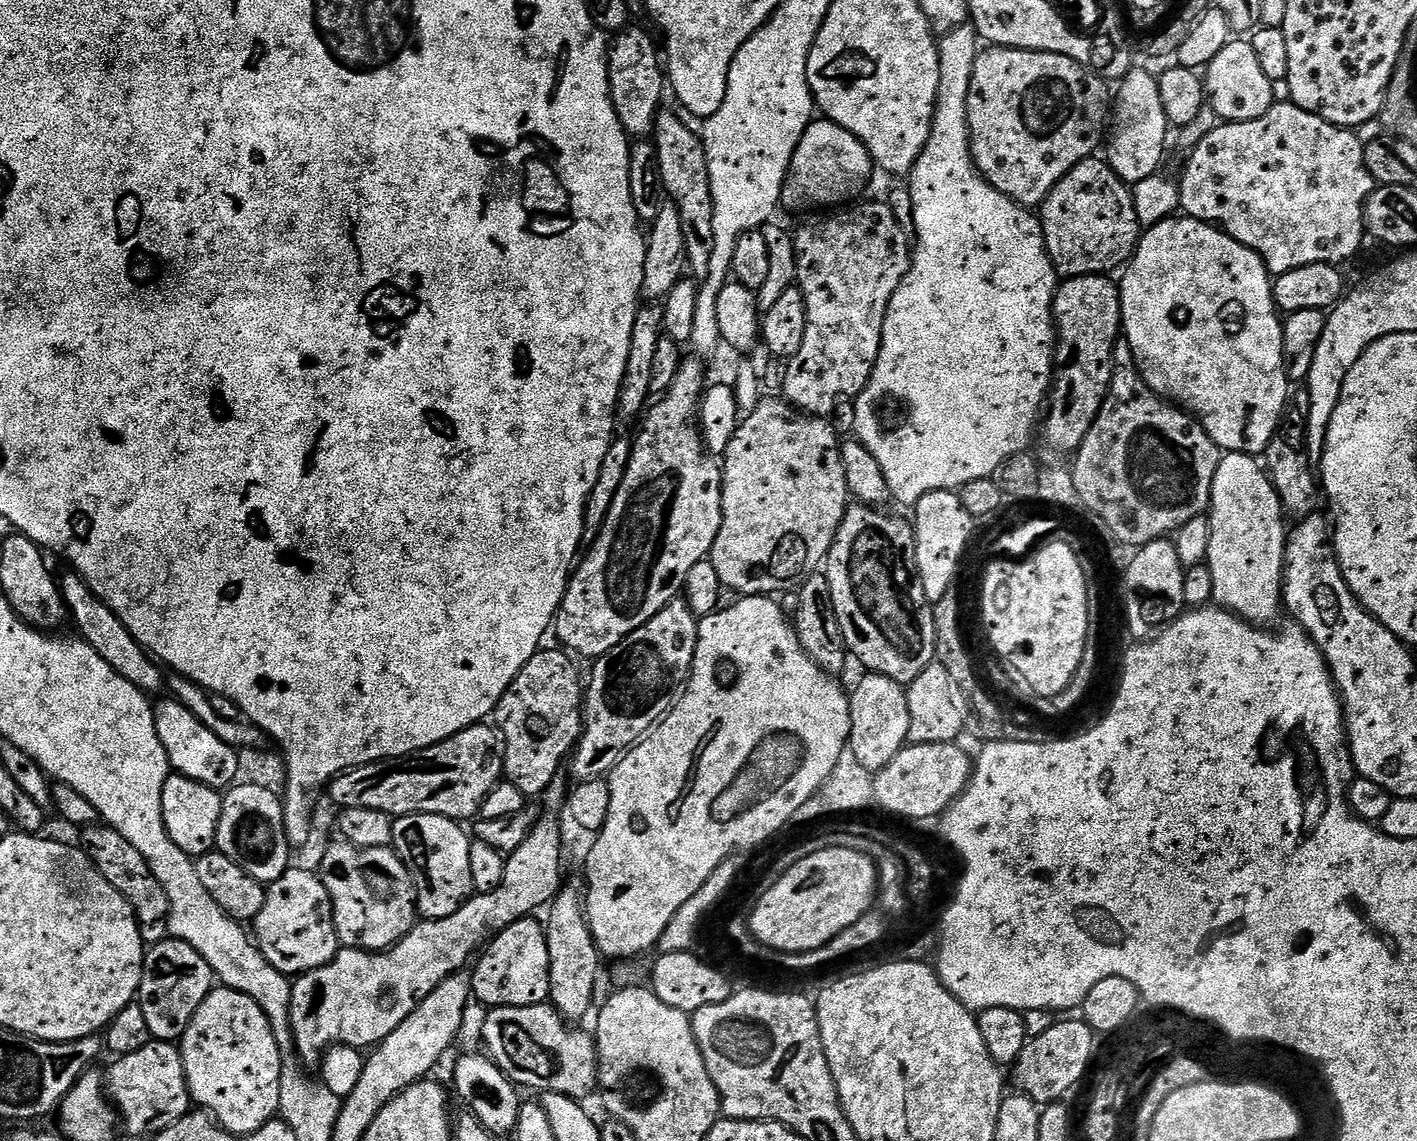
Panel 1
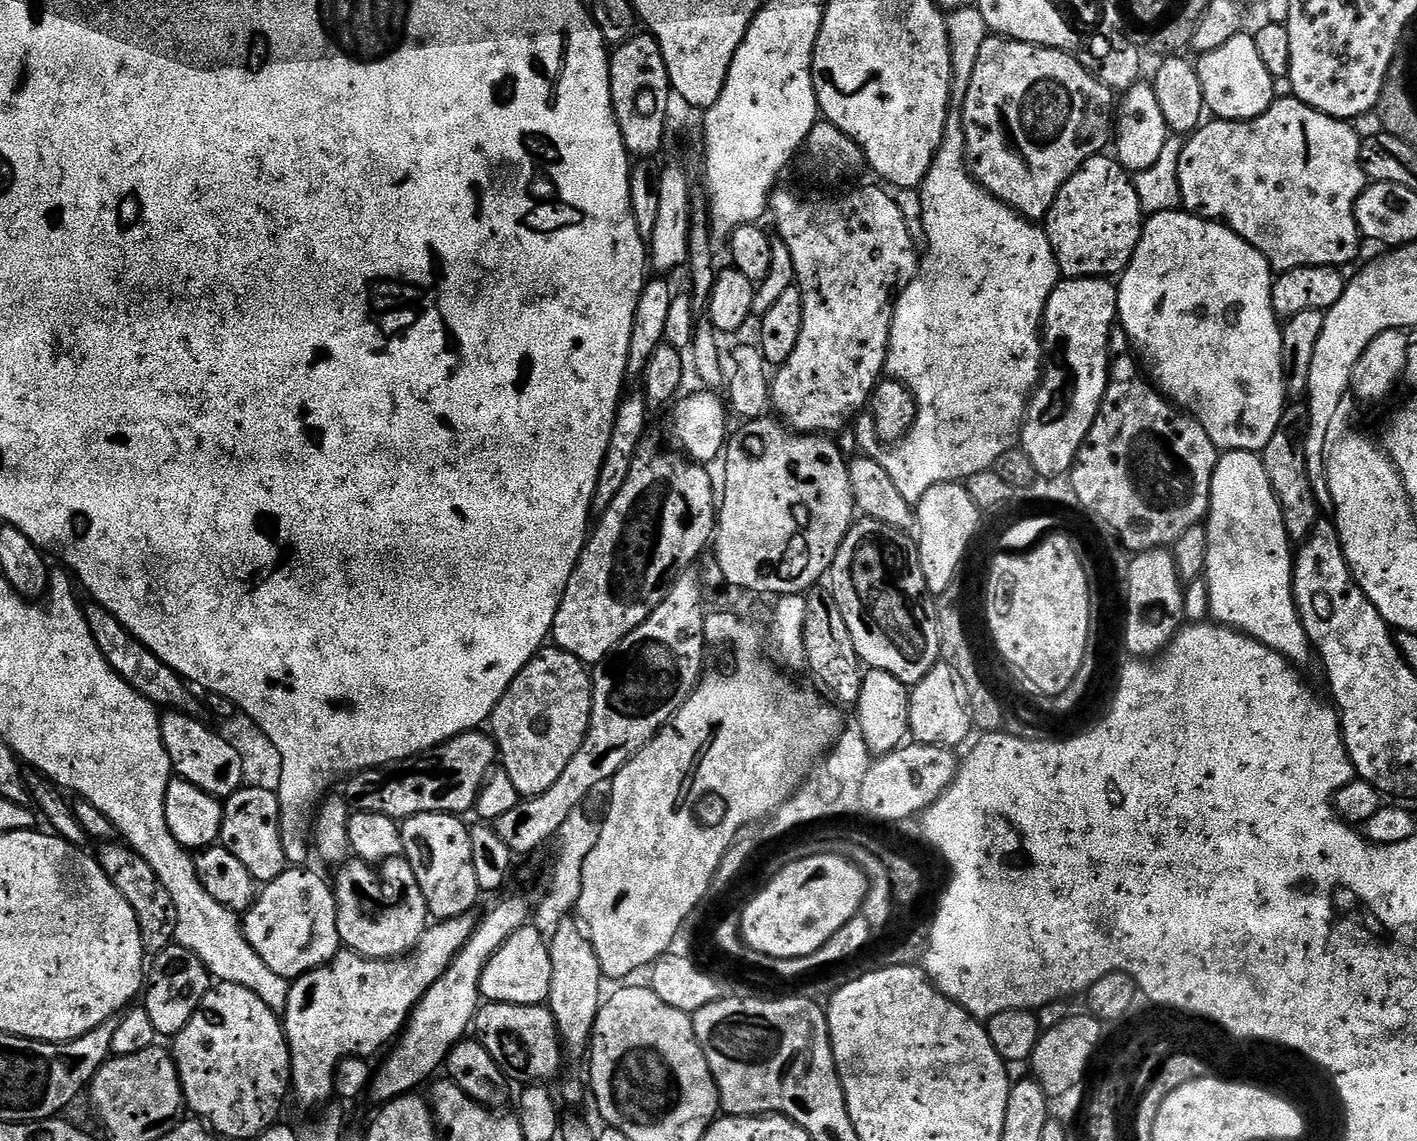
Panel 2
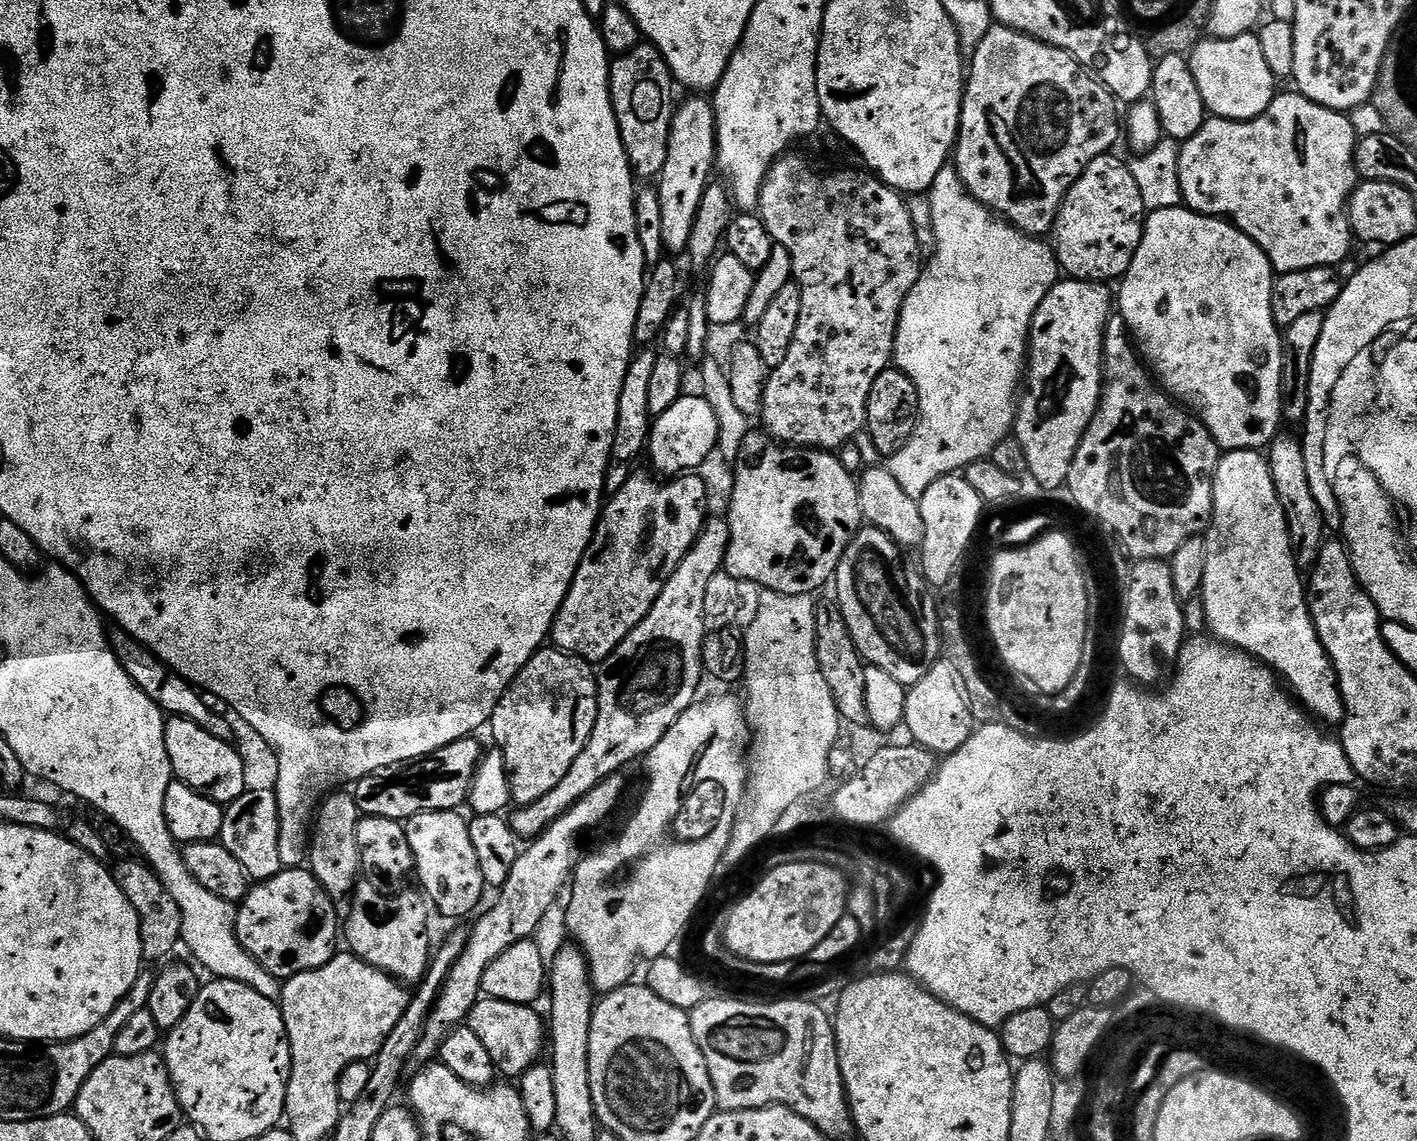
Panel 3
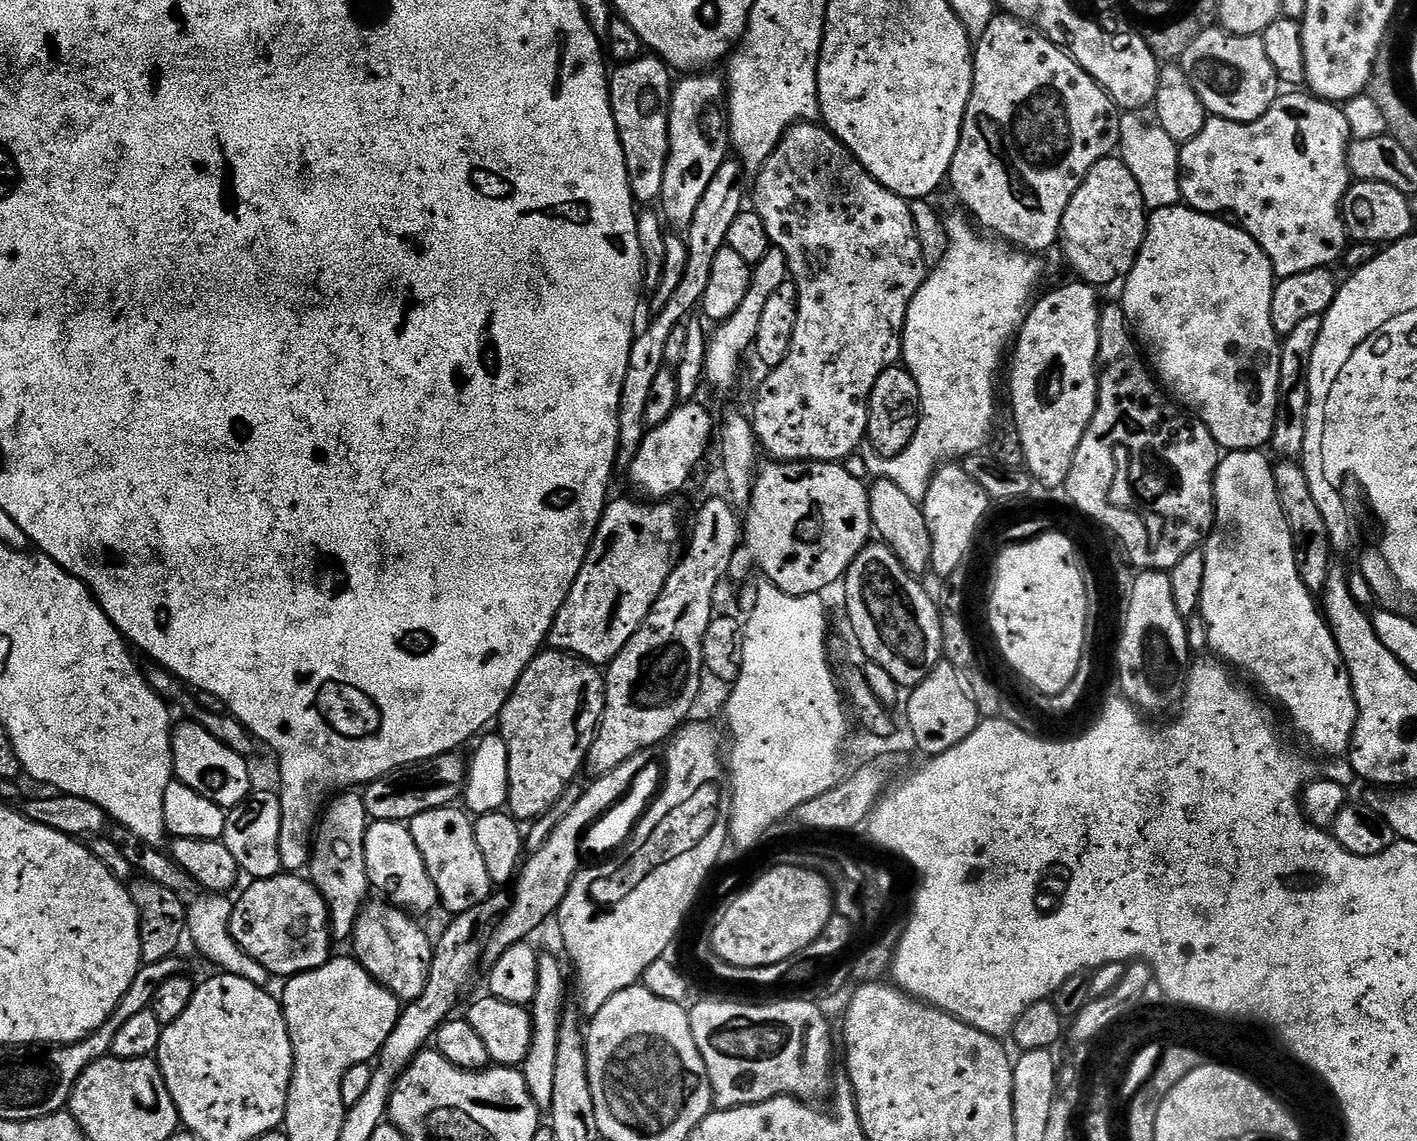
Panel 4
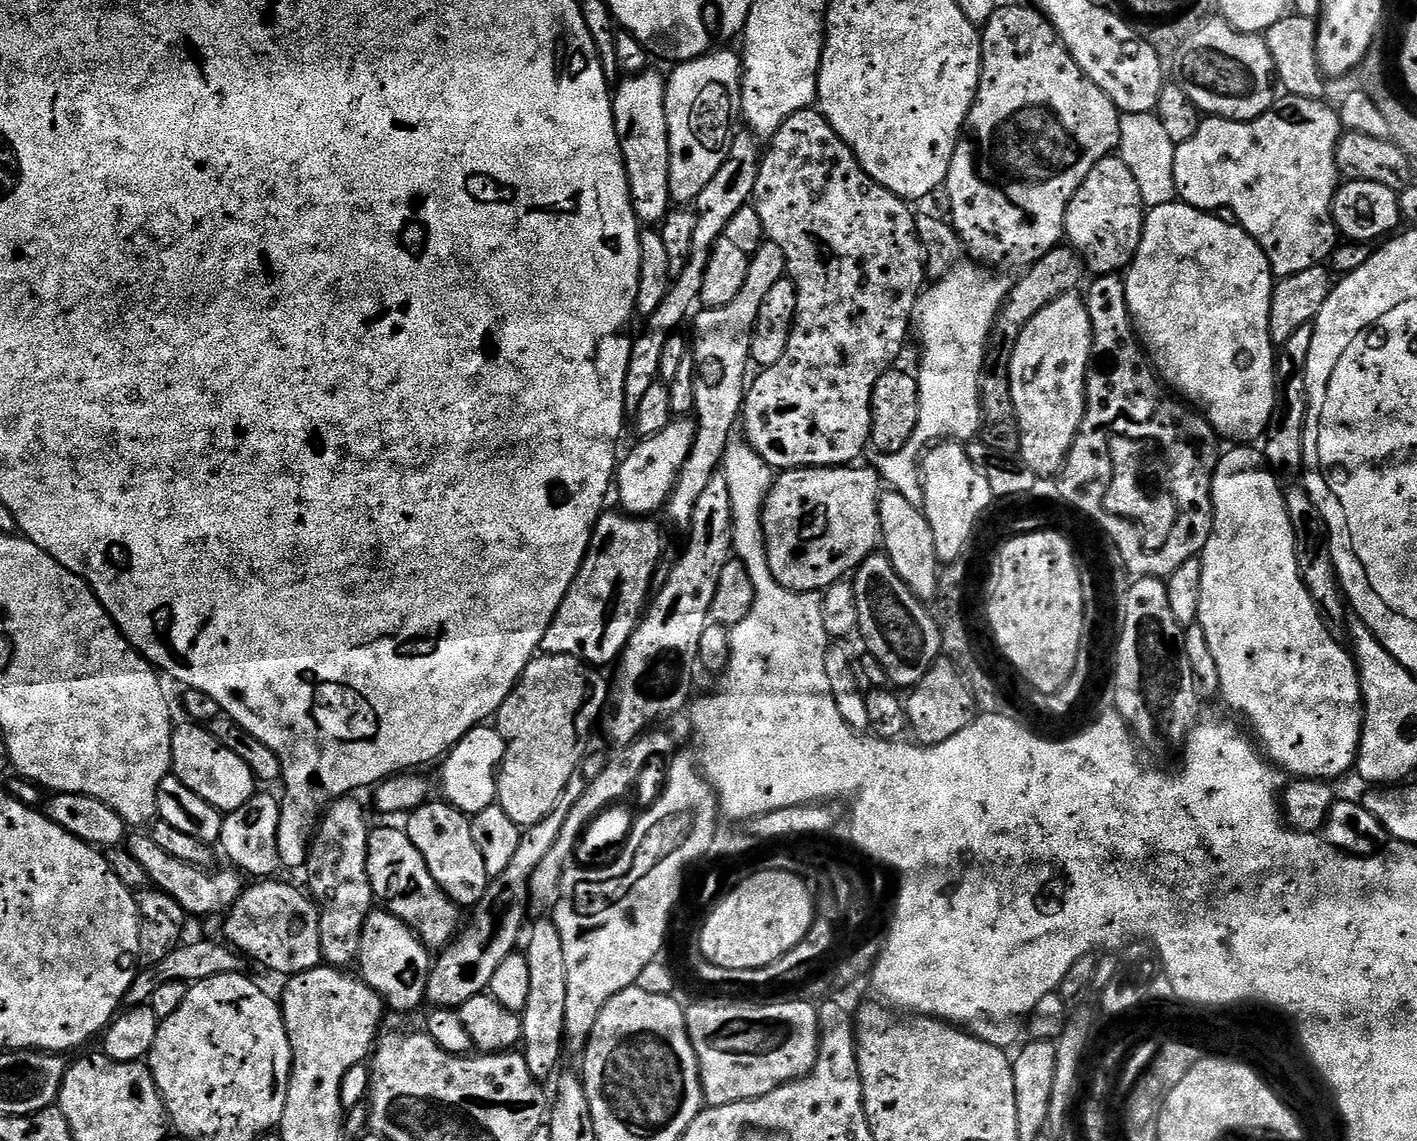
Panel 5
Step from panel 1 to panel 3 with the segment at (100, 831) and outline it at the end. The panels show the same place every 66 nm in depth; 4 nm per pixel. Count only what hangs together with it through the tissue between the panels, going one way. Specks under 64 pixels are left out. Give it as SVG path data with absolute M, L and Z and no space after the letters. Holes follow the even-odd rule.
M121 859L115 865L114 875L122 894L126 894L126 898L130 898L130 906L134 906L134 910L138 914L142 954L145 961L164 959L167 961L169 959L167 956L175 950L176 944L178 948L181 943L182 910L178 910L178 902L174 902L170 890L166 890L166 886L162 886L159 876L148 867L143 859Z

